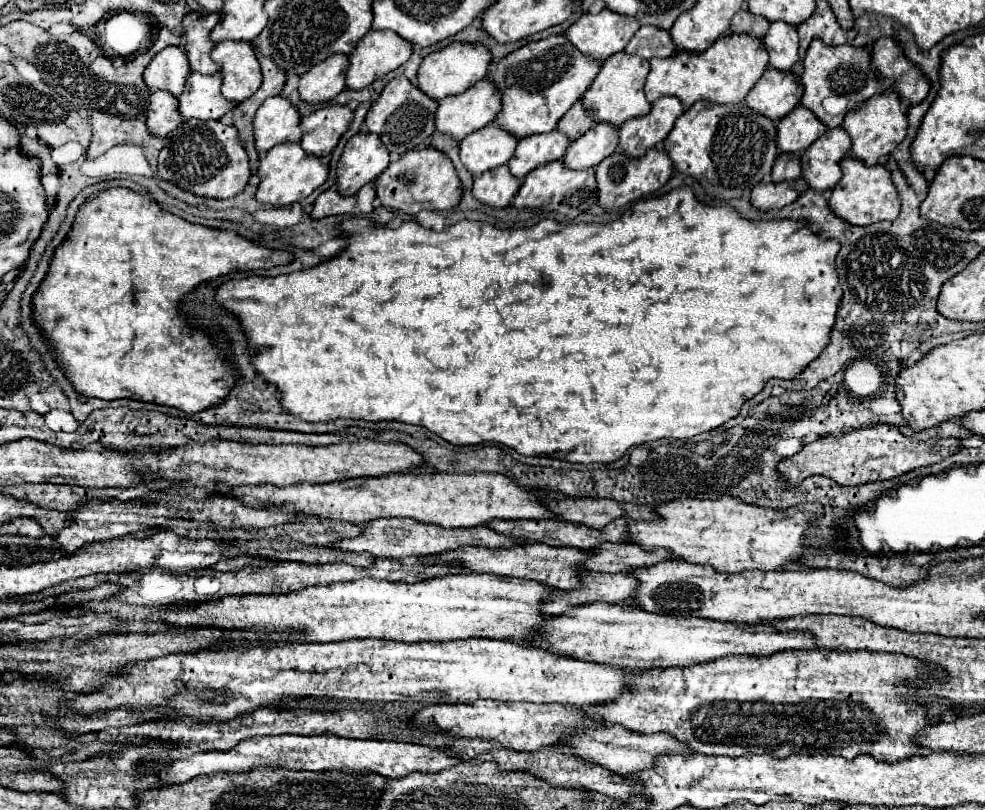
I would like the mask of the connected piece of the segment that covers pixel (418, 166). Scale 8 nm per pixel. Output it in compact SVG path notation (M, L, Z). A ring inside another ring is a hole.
M433 147L413 149L403 153L399 161L391 163L377 177L375 189L377 189L377 199L383 203L383 207L391 207L395 211L403 211L409 215L415 215L421 209L431 209L431 211L453 209L461 201L461 181L457 179L457 171L449 155Z

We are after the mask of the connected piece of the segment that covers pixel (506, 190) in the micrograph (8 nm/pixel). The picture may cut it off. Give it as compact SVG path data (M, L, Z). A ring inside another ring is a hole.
M497 167L493 171L485 171L483 175L475 177L473 197L485 205L503 209L511 203L515 193L519 191L523 179L513 179L509 175L509 167Z

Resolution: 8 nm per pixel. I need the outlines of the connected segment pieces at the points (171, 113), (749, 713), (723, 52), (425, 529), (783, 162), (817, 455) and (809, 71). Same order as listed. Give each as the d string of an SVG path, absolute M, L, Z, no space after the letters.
M157 91L151 95L149 111L147 111L147 125L149 131L157 137L167 137L173 129L181 125L181 113L177 111L177 97L169 95L167 91Z
M807 649L807 651L777 651L773 655L765 657L745 657L745 655L729 655L721 659L713 659L713 663L701 663L693 667L671 667L671 669L649 669L633 673L625 683L627 691L623 691L617 699L601 705L589 705L585 707L585 715L593 721L599 721L603 725L623 725L625 729L633 733L667 733L671 737L677 737L677 741L685 743L695 753L703 755L729 755L729 757L741 757L745 753L773 753L775 757L789 757L791 753L803 753L803 755L839 755L845 759L855 759L857 755L869 755L877 761L903 761L915 755L923 755L923 747L913 743L913 735L917 735L923 727L933 725L935 721L929 719L925 713L925 707L915 701L915 689L903 685L901 681L913 681L917 677L923 677L925 665L917 659L909 659L905 655L891 655L891 653L869 653L869 651L829 651L829 649Z
M751 33L725 35L719 37L709 49L701 53L677 51L665 59L651 59L651 71L645 85L645 95L649 103L659 97L673 95L683 101L685 107L691 107L695 101L711 101L717 105L723 103L741 103L757 79L763 75L769 55L761 39Z
M377 519L371 521L369 525L365 525L365 529L361 531L361 535L353 537L353 539L343 539L341 543L335 543L331 547L341 549L341 551L367 551L375 557L427 557L427 555L435 555L435 553L445 553L451 549L459 549L459 547L467 547L467 545L481 545L481 547L513 547L517 543L523 543L519 539L513 537L505 537L499 535L495 531L491 531L489 527L481 525L481 527L471 527L471 529L445 529L439 525L427 525L427 523L419 523L413 519Z
M779 153L777 163L773 165L773 181L795 181L801 177L801 161L799 155L793 153Z
M875 425L865 429L855 429L839 435L825 435L813 443L807 443L797 455L779 461L777 471L787 481L787 487L801 483L809 475L825 475L843 485L863 485L871 481L883 481L899 477L917 467L933 465L943 461L945 457L957 453L959 439L933 439L921 441L913 437L901 435L901 431L893 425Z
M813 39L805 61L803 61L803 75L801 75L801 83L805 87L805 93L801 97L801 105L811 109L819 121L823 121L827 127L839 127L841 119L845 119L845 113L839 115L829 115L823 109L823 99L831 97L831 95L841 95L847 99L847 111L851 111L857 103L867 101L869 97L889 91L893 87L893 79L885 79L881 75L877 75L877 71L871 67L871 53L865 47L853 47L853 45L825 45L821 43L821 39Z

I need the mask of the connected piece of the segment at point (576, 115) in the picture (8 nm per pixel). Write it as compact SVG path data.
M581 99L567 111L565 119L561 119L561 123L557 123L557 129L563 131L569 141L575 141L577 137L581 137L583 133L587 133L591 127L595 125L595 119L593 115L589 115L585 109L583 109L583 103Z

